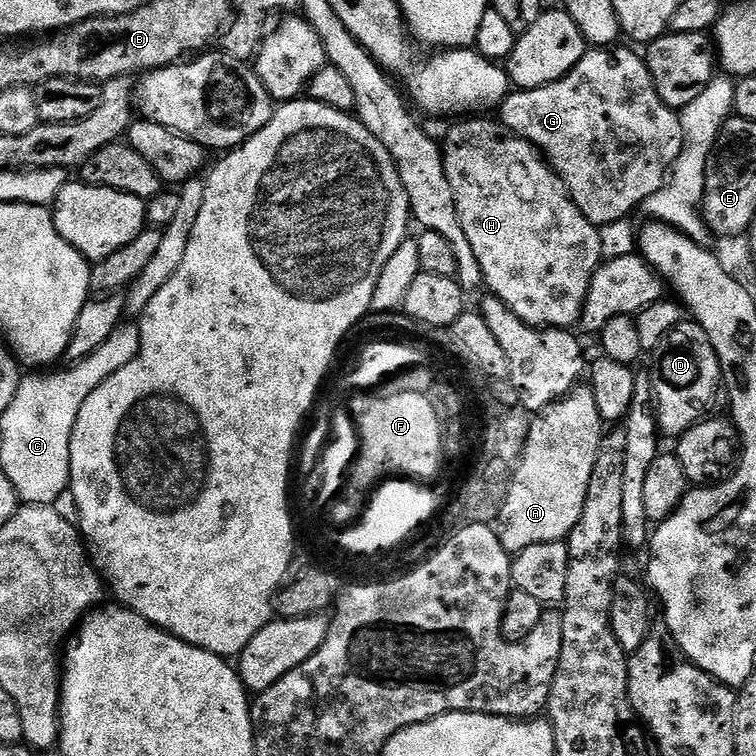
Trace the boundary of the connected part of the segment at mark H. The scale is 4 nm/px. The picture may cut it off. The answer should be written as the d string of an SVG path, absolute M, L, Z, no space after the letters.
M488 118L461 119L459 122L453 123L456 125L445 134L444 140L442 139L444 169L448 175L450 186L454 190L454 206L458 210L458 222L462 222L462 234L466 234L466 242L470 242L470 250L474 250L474 258L478 258L478 266L482 266L487 291L498 297L514 314L518 314L518 318L522 318L522 322L535 328L575 329L580 323L580 315L584 313L584 303L586 294L590 290L590 282L604 260L600 229L589 222L586 214L582 214L582 210L578 210L574 198L568 193L568 187L552 169L551 164L545 160L544 154L539 148L535 148L529 140L515 136L495 119L492 119L493 121L484 119Z

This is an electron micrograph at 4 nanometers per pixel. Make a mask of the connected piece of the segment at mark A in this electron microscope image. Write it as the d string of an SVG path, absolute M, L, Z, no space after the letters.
M577 386L561 400L556 400L532 416L532 425L526 438L520 464L512 475L512 485L506 494L506 506L502 506L495 525L498 538L509 554L526 550L526 546L538 546L540 542L567 541L568 535L582 518L582 506L586 506L586 490L590 490L590 473L598 459L598 450L606 435L606 425L598 414L591 387Z

